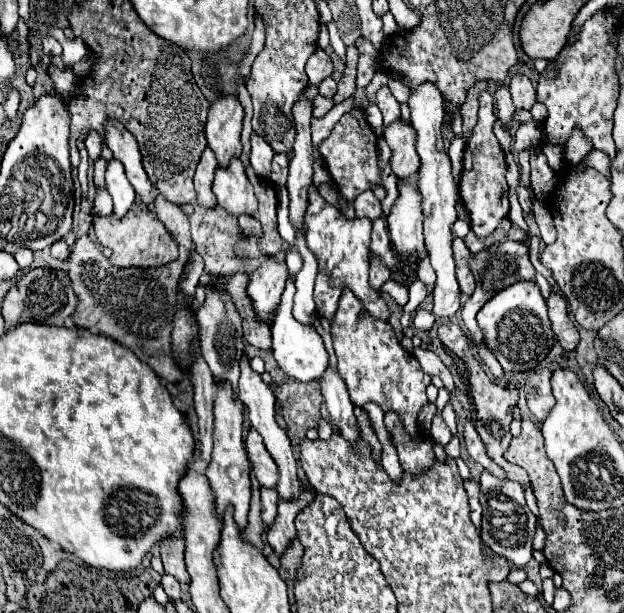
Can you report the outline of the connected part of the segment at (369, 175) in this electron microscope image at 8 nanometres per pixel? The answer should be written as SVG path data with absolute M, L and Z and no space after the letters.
M351 110L341 116L341 120L335 124L333 132L329 138L325 138L319 144L319 152L323 156L323 162L337 184L339 194L347 200L347 206L353 206L357 194L371 190L373 186L383 186L381 182L381 168L379 168L379 158L377 158L377 136L367 124L365 116L361 110Z

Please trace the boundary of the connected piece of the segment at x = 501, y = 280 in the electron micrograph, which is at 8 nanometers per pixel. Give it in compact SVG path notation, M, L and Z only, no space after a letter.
M505 240L501 244L495 244L495 246L489 246L485 248L483 252L479 254L473 254L473 258L469 260L469 266L471 266L471 272L475 276L475 282L477 282L477 288L473 292L473 296L467 300L467 304L463 306L463 322L469 330L469 336L473 338L473 342L477 346L483 346L483 334L481 334L481 328L475 324L475 314L483 308L483 304L487 300L491 300L497 292L505 290L507 286L515 284L515 282L521 282L521 280L529 280L529 282L535 282L535 268L529 260L529 250L525 244L521 242L513 242L513 240Z

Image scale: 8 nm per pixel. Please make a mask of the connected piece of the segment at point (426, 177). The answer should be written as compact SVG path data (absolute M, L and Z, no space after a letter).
M423 84L419 92L411 94L409 100L411 108L411 124L417 132L417 152L421 156L421 168L417 178L417 190L423 196L421 208L423 208L423 236L425 246L431 258L431 266L437 272L437 284L433 290L433 314L439 318L453 318L455 312L461 308L461 288L455 276L455 256L453 256L453 224L457 220L457 188L451 174L451 160L443 148L443 136L441 136L441 124L443 124L443 96L439 96L439 90L433 84Z

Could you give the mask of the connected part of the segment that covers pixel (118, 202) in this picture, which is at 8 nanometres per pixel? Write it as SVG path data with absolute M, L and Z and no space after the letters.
M111 160L107 164L105 184L107 184L107 192L113 196L115 218L123 218L129 212L129 208L135 204L135 190L127 180L123 164L119 164L119 160Z

